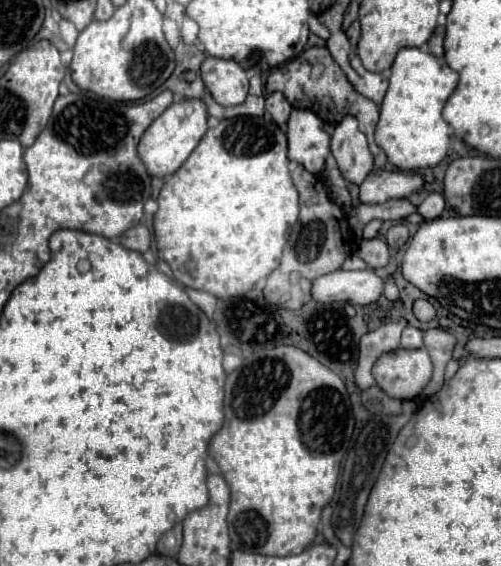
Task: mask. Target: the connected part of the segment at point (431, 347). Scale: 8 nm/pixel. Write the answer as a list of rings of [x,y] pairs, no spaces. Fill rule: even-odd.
[[[438,327],[428,329],[428,331],[424,331],[424,347],[428,349],[428,353],[434,361],[434,375],[432,375],[430,383],[426,385],[426,389],[422,391],[422,397],[430,397],[444,383],[444,369],[446,369],[446,363],[452,359],[452,353],[456,347],[456,337]]]

